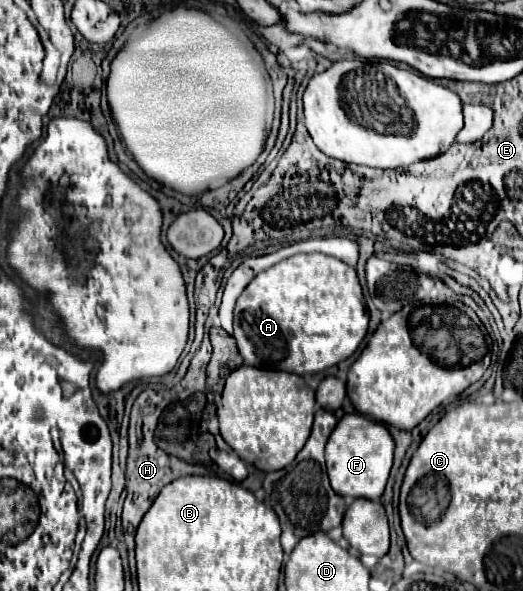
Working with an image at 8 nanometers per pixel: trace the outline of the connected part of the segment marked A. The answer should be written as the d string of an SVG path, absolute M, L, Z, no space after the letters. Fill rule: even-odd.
M291 256L257 274L233 310L233 338L245 364L297 376L323 372L349 358L367 334L369 314L355 268L325 256Z

